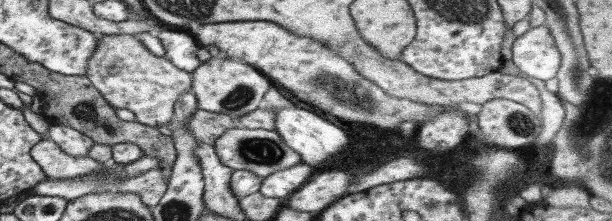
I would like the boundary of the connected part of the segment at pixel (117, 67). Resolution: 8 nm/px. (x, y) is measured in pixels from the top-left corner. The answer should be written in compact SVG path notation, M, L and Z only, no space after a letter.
M100 35L99 44L89 59L86 77L96 87L96 91L110 103L115 110L129 109L136 114L135 121L150 127L162 127L173 118L174 106L180 96L190 92L193 75L175 66L167 57L154 55L140 40L133 35Z

